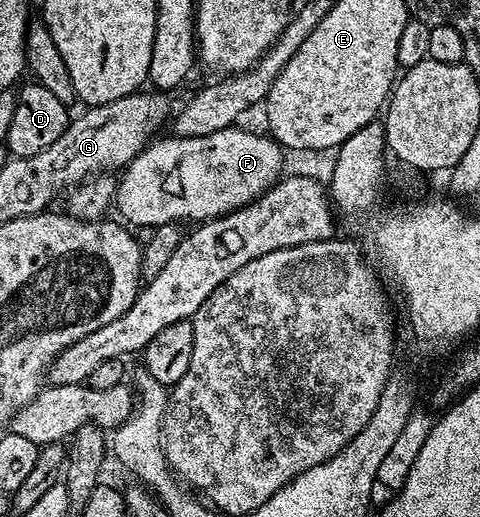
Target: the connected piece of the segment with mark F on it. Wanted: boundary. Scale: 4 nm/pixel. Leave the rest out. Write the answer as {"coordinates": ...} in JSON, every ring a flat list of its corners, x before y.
{"coordinates":[[234,127,215,131,202,137,169,137,154,140,145,146,130,165,125,166,115,185,115,209,118,209,130,226,172,225,174,223,204,223,214,221,217,217,242,209,245,205,258,201,269,189,282,180,281,168,285,165,286,154,282,146,266,134,251,134,246,130]]}

